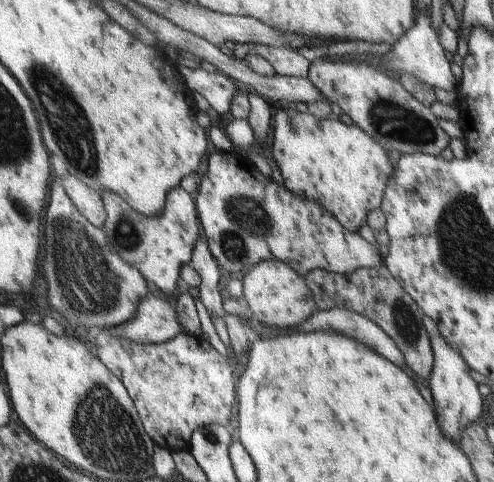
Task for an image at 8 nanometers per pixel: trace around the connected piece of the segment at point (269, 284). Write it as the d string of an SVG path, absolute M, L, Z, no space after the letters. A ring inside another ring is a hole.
M281 259L261 261L240 278L243 282L243 296L253 316L269 328L295 329L317 312L315 296L303 275Z

